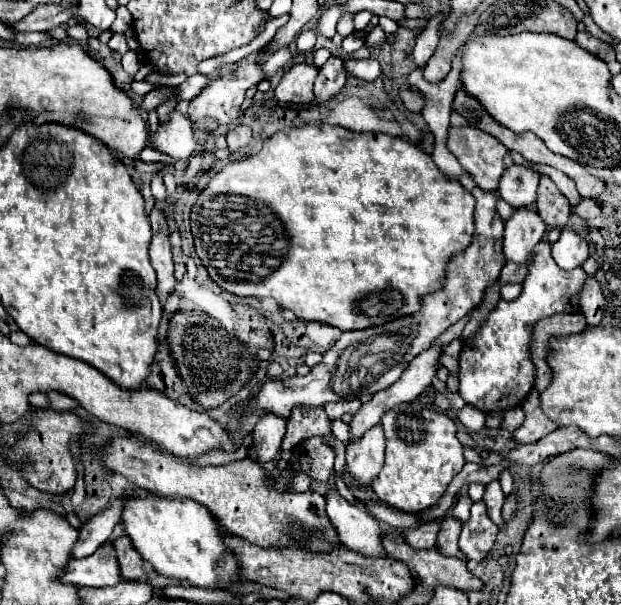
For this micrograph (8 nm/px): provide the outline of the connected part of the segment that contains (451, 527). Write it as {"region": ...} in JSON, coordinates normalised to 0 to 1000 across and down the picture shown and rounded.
{"region":[[[738,858],[712,861],[712,874],[705,881],[705,911],[721,921],[738,921],[738,924],[750,927],[747,914],[741,914],[741,904],[738,904],[738,884],[741,884],[741,861]]]}

